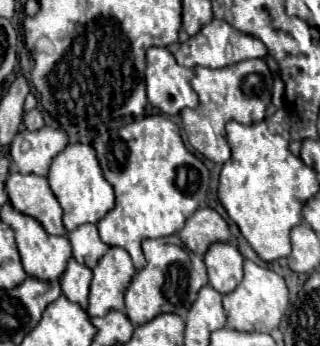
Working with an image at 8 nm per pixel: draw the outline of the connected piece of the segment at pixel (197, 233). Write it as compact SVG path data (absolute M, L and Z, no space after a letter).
M200 208L200 210L196 210L196 214L192 214L188 218L188 222L178 232L178 236L188 250L204 256L206 250L210 248L210 244L228 242L230 230L228 230L228 224L224 222L224 218L216 210Z

